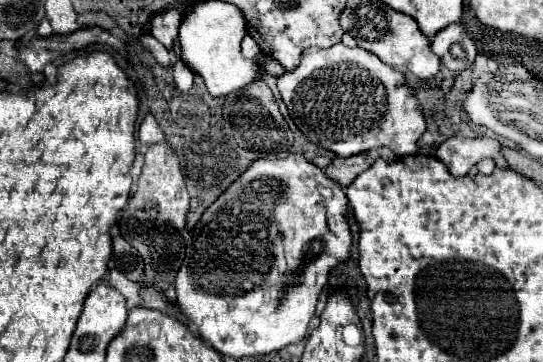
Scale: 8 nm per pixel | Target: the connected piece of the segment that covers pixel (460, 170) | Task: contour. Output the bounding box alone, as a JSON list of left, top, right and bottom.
[435,137,509,177]

